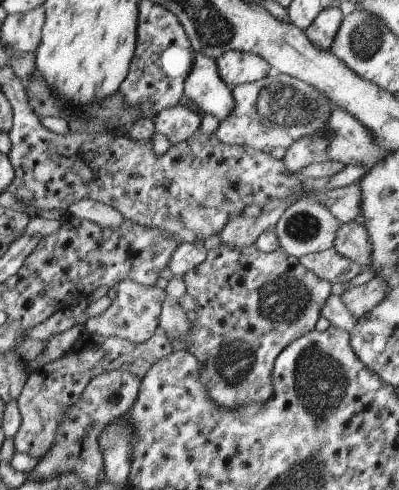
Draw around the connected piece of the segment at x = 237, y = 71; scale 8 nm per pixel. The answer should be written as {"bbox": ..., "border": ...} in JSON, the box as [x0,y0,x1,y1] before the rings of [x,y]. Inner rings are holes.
{"bbox":[215,50,272,89],"border":[[[227,50],[215,59],[219,77],[230,89],[235,85],[251,83],[272,73],[271,67],[258,55]]]}

